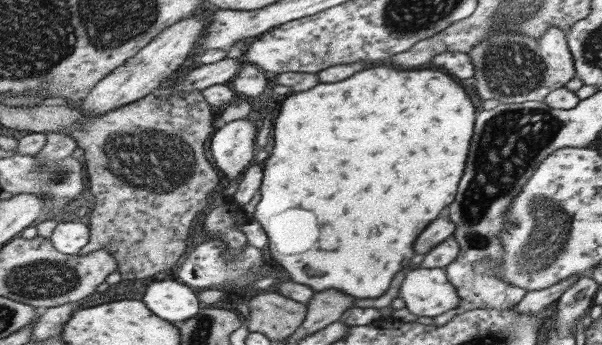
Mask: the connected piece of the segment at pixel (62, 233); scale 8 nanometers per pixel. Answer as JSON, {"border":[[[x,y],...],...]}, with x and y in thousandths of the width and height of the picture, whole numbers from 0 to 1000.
{"border":[[[130,641],[100,646],[88,670],[85,696],[101,730],[120,745],[150,701],[150,658]]]}

